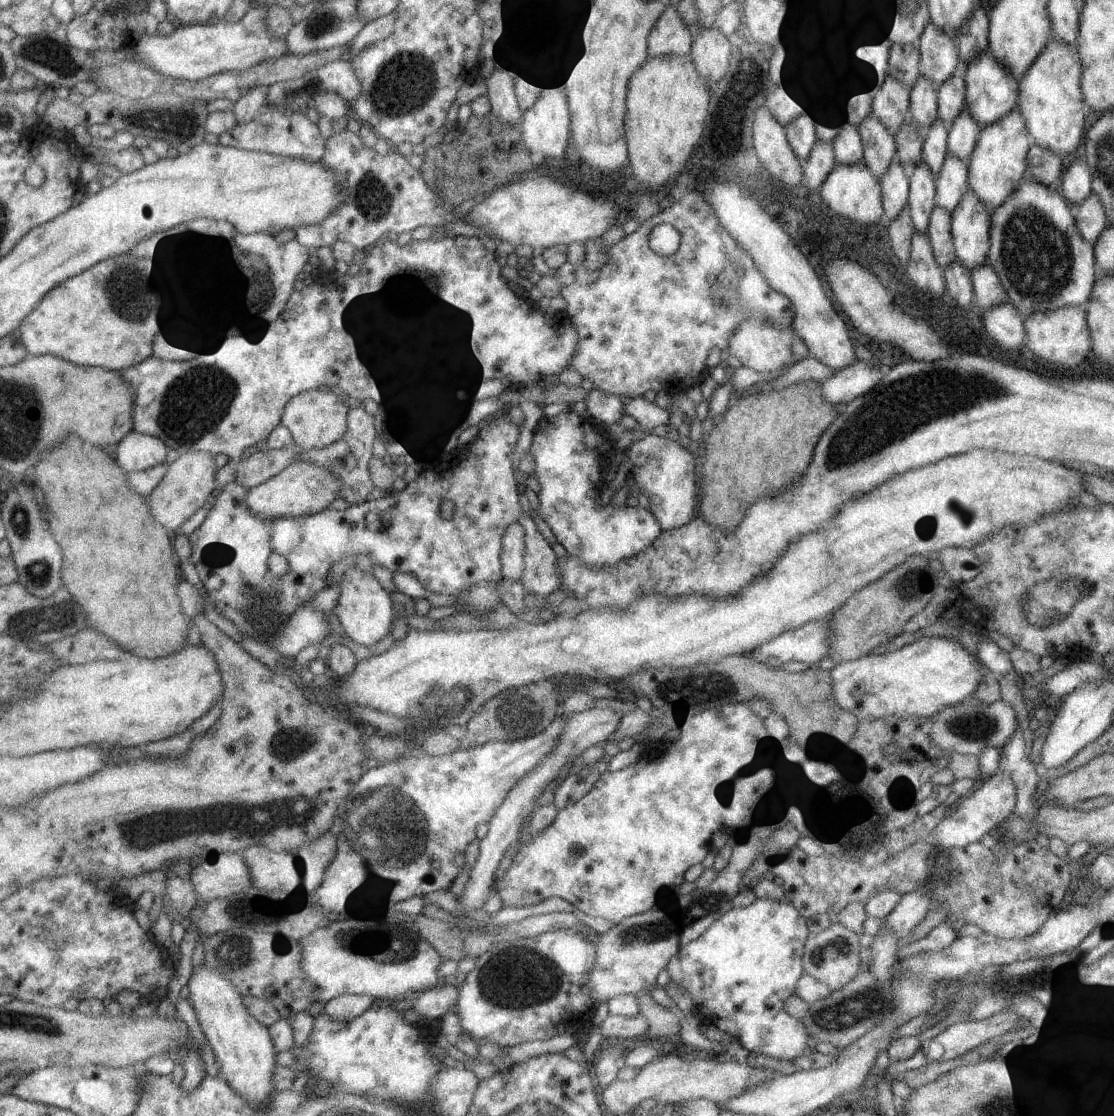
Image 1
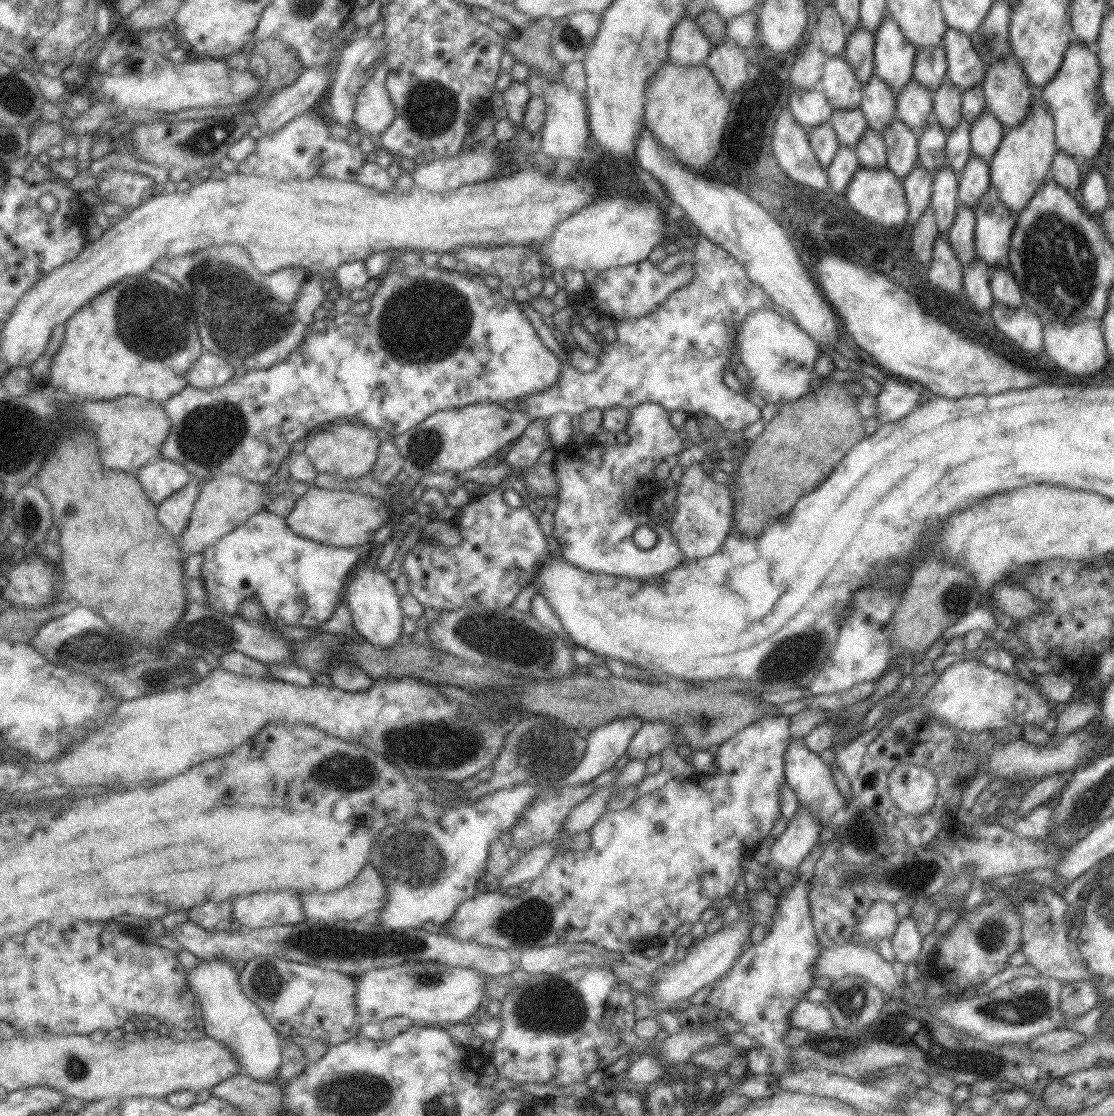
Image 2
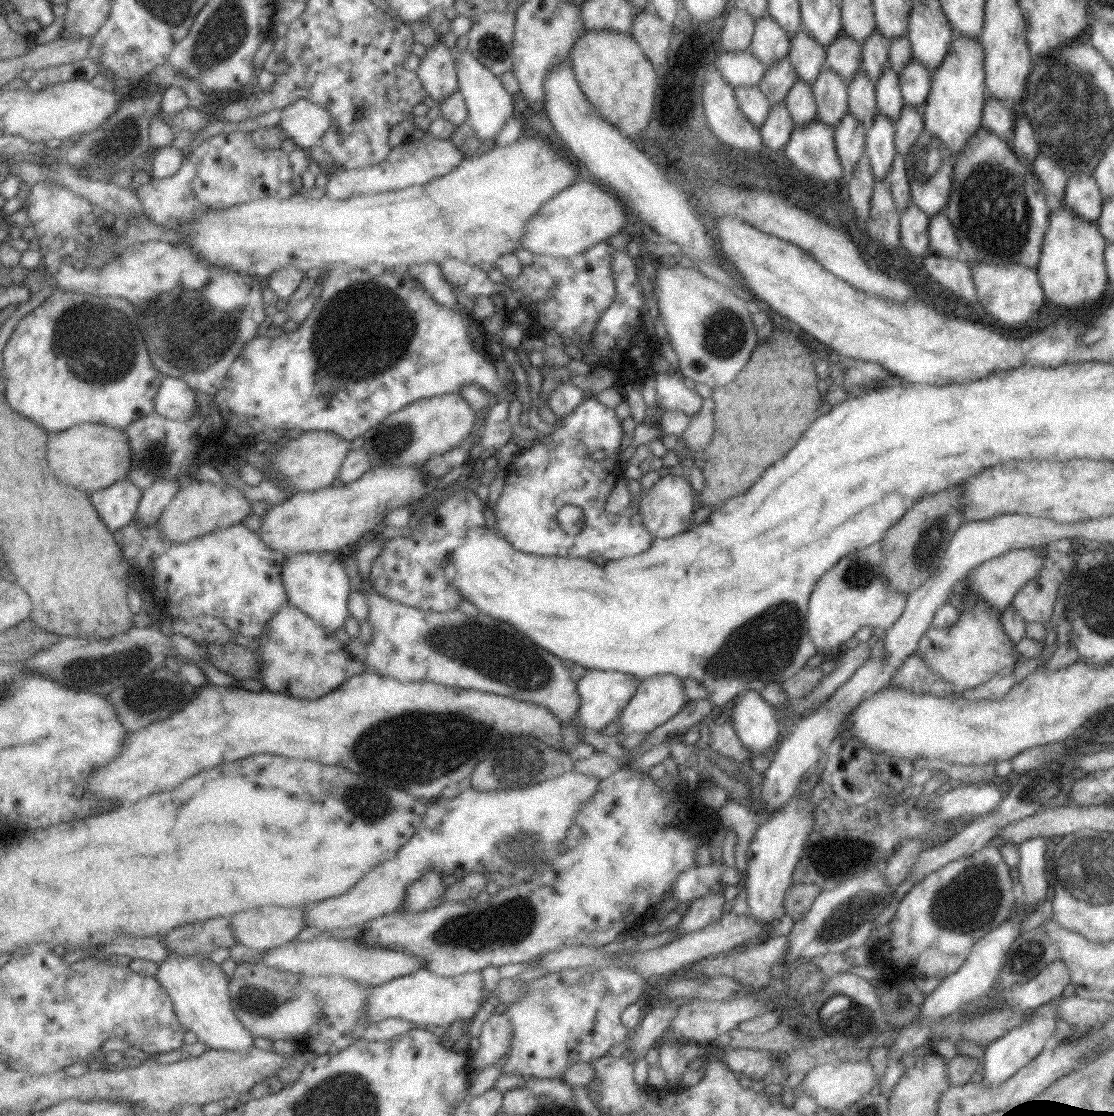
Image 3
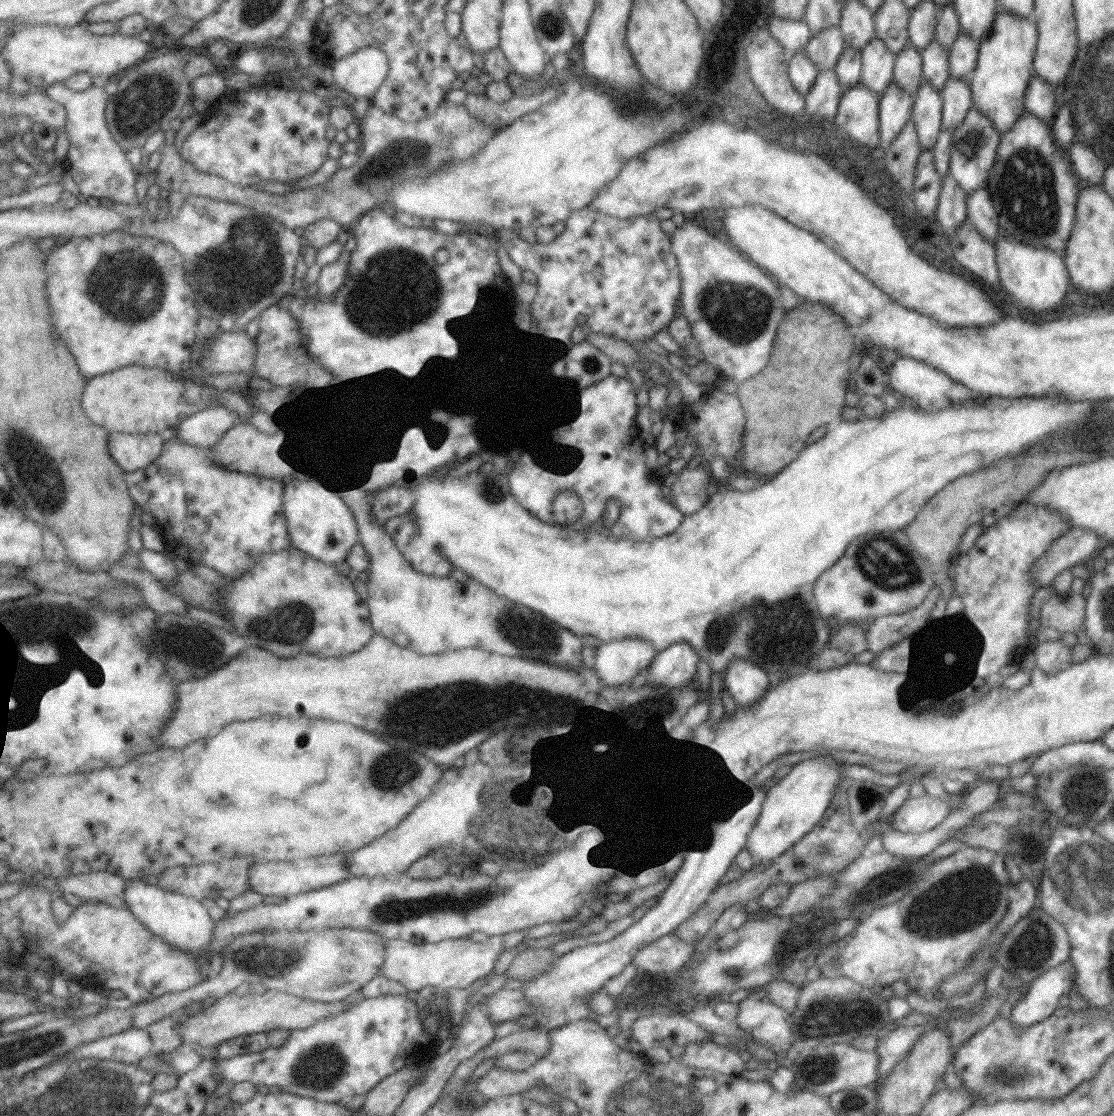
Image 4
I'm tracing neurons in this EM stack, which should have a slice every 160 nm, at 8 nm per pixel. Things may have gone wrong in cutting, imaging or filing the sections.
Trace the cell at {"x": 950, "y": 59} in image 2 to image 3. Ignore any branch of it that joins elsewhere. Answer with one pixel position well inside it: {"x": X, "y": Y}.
{"x": 891, "y": 12}

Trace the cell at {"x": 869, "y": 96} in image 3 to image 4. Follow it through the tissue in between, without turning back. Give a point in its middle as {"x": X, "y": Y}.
{"x": 908, "y": 72}

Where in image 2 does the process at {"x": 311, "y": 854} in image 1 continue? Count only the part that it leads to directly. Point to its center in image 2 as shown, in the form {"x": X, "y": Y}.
{"x": 368, "y": 893}

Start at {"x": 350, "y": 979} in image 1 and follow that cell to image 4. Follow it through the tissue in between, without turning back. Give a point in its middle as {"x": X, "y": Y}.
{"x": 452, "y": 964}

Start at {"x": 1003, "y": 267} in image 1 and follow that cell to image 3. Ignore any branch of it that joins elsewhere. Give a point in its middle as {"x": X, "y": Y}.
{"x": 994, "y": 206}

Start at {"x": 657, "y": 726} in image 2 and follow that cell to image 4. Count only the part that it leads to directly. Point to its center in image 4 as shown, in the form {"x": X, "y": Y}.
{"x": 675, "y": 667}

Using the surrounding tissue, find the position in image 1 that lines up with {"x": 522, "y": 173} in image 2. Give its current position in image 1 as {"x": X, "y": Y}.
{"x": 500, "y": 143}

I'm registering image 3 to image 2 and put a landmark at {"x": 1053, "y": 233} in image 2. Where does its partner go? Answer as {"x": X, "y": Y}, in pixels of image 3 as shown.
{"x": 990, "y": 202}

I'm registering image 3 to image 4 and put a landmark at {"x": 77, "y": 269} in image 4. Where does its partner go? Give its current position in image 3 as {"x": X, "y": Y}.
{"x": 42, "y": 328}

